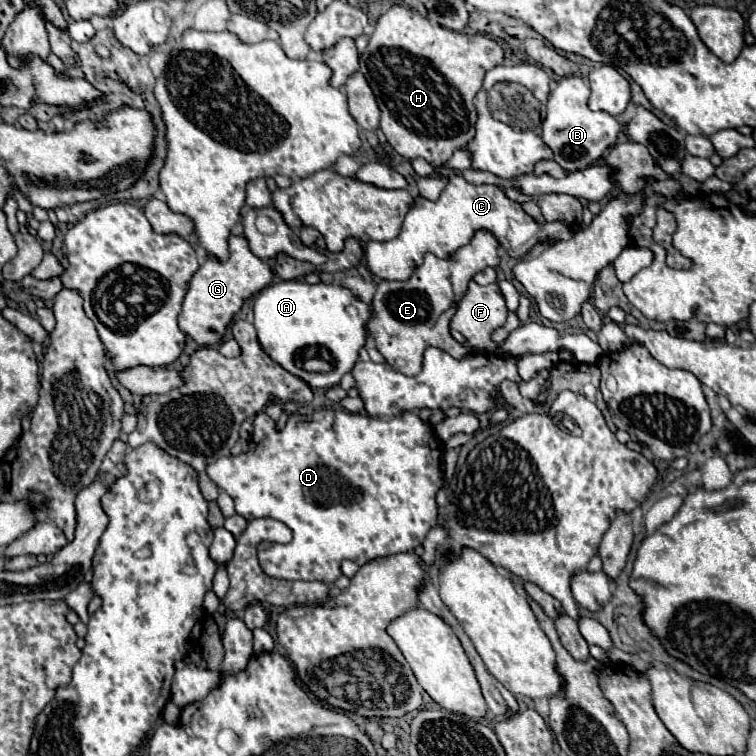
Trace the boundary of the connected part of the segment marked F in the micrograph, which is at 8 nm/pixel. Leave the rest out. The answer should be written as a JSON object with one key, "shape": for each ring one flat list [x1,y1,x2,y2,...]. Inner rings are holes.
{"shape":[[470,282,466,296,460,300,456,314,450,320,450,326,464,336,466,346,470,346,477,352,491,353,497,348,497,344,492,340,492,332,506,324,506,316,508,316,506,300,504,300,504,296,496,284,480,286,476,282]]}

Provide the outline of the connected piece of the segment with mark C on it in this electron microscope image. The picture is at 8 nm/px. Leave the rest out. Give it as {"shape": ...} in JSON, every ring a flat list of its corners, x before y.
{"shape":[[452,176,436,202,416,196,414,206,408,210,402,230,396,238,386,240,386,242,376,242,376,240,368,242,366,264,382,280,390,280,390,282,392,280,410,280,412,272,422,264,422,258,426,252,432,252,438,258,448,258,460,246,468,244,474,230,478,230,478,228,490,230,500,240,500,248,515,259,522,258,540,241,546,245,552,240,568,240,572,234,572,230,562,222,546,222,544,226,538,228,538,232,524,246,514,250,512,242,508,238,510,220,514,220,514,218,518,222,532,222,532,218,522,210,522,206,518,202,512,202,504,194,502,188,490,186,490,184,474,186,474,184,466,182,464,176]]}

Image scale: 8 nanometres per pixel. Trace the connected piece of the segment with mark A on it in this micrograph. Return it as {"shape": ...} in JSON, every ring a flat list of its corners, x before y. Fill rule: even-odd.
{"shape":[[284,280,266,286,254,300,254,328,264,352,286,368,290,374,302,378,310,388,338,386,344,374,352,372,358,362,358,350,368,338,368,316,372,306,362,302,352,290,338,284,308,284,304,280],[304,348,324,350,324,360,330,362,328,372,308,372,296,364,296,354]]}

